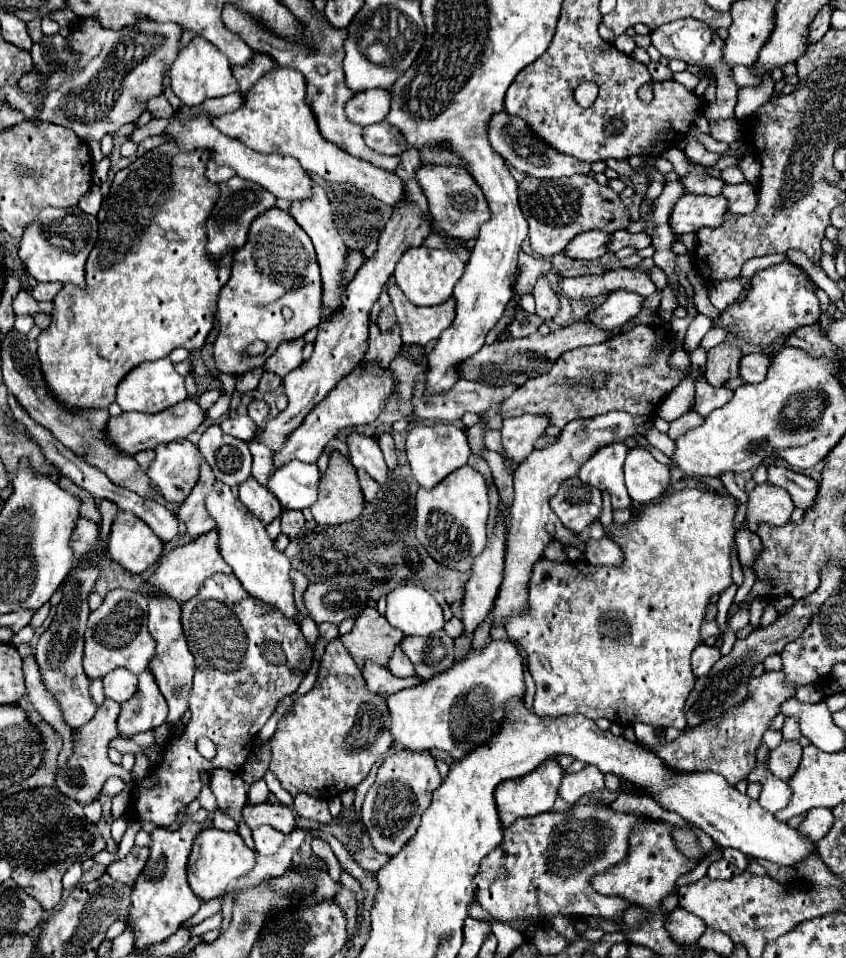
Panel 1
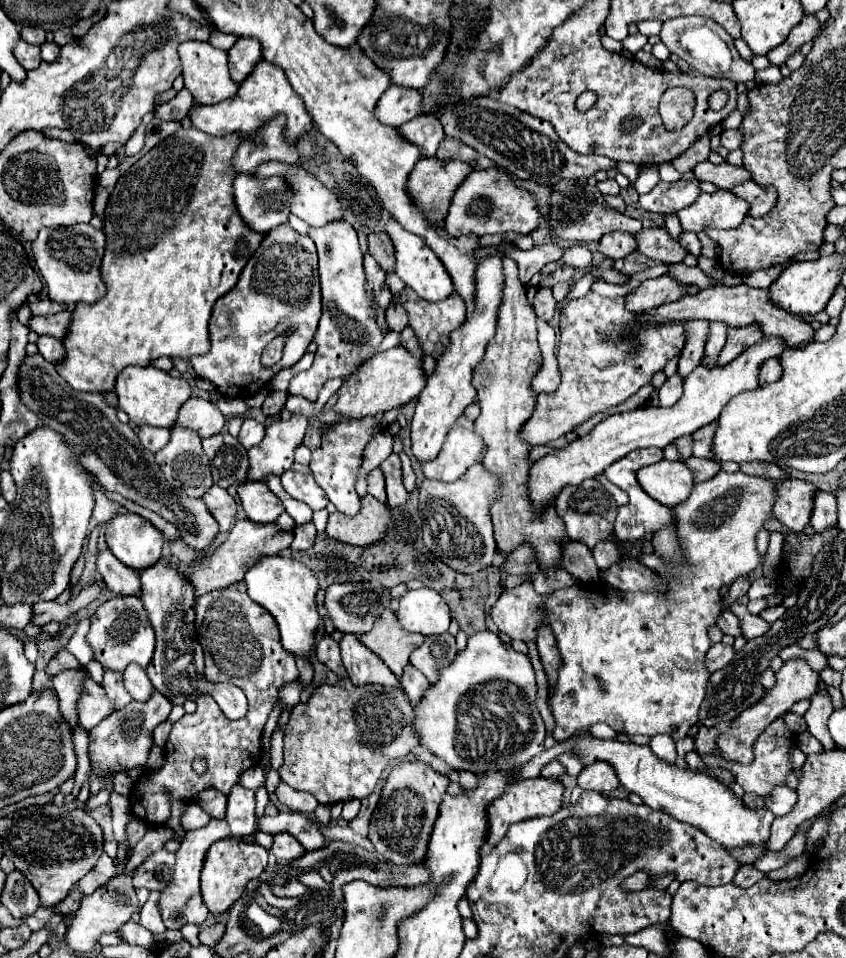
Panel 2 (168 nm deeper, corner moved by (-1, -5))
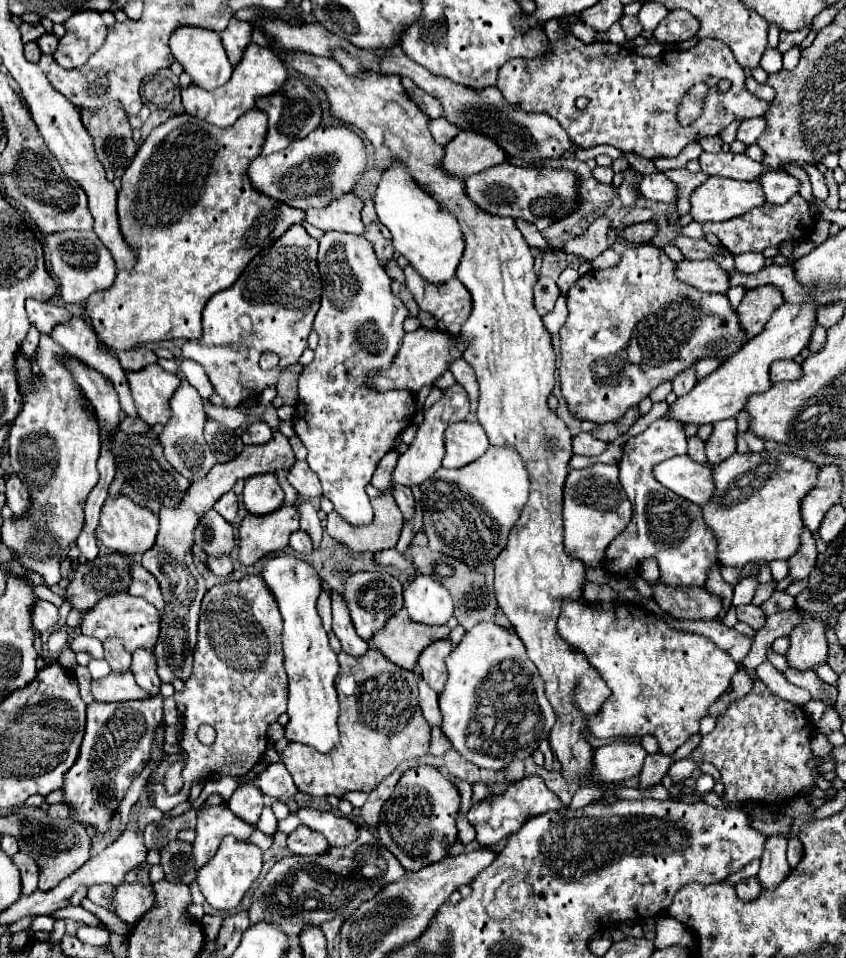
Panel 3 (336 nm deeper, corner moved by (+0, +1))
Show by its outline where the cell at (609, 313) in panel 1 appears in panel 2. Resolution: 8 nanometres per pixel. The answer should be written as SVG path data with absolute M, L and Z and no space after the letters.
M659 276L653 280L645 280L633 294L627 296L627 308L633 312L653 310L663 304L675 302L687 294L687 286L675 280L673 276Z

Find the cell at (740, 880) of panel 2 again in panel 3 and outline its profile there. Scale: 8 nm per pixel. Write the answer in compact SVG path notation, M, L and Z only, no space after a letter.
M756 876L746 878L746 880L742 880L742 882L736 884L736 894L738 894L738 898L742 898L742 900L756 898L756 896L760 894L760 890L762 890L762 884L760 884L760 880L758 880Z

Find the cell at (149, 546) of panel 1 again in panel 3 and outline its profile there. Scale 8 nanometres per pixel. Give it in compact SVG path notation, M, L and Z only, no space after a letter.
M122 494L118 498L108 496L108 500L102 506L96 538L102 540L110 550L116 550L128 556L142 556L146 550L154 546L156 534L158 534L158 516L154 516L148 508L134 504L130 498Z

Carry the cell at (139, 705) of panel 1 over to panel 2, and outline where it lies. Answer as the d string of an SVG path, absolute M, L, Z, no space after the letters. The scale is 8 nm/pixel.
M153 692L147 702L129 702L125 708L101 720L93 730L89 730L89 762L97 778L109 778L119 772L129 772L131 768L143 766L147 762L149 750L153 746L153 730L167 720L171 712L171 702L161 694Z

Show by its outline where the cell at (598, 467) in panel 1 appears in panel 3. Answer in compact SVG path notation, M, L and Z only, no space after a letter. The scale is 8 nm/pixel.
M664 418L626 440L618 468L620 484L632 502L632 520L606 550L606 568L610 572L624 576L630 566L638 566L640 560L652 556L658 560L662 582L670 586L704 586L706 572L716 562L716 538L702 522L700 506L666 490L652 476L652 468L658 462L678 454L686 454L684 426L678 426L678 422L666 422Z

